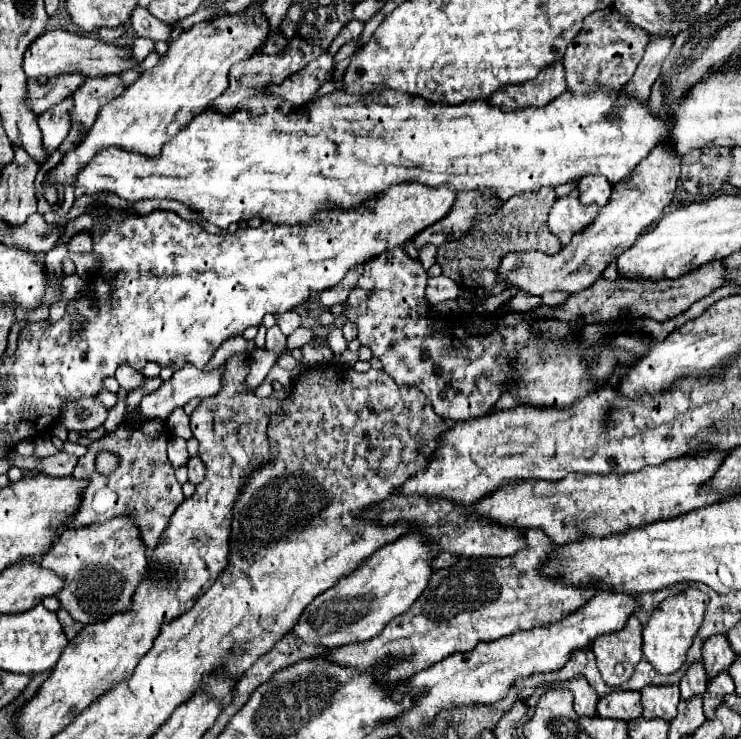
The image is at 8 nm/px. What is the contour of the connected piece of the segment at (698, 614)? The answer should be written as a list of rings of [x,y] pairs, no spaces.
[[[688,589],[686,593],[680,593],[676,597],[668,597],[650,617],[650,621],[644,625],[644,657],[646,661],[662,675],[676,673],[682,663],[686,661],[686,653],[692,647],[692,641],[704,621],[704,613],[708,607],[708,595],[698,589]]]

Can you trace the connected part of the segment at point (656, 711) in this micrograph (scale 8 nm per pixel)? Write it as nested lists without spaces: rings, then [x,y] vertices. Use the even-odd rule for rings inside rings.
[[[650,685],[642,693],[642,715],[646,719],[672,721],[676,715],[676,705],[680,701],[678,685]]]

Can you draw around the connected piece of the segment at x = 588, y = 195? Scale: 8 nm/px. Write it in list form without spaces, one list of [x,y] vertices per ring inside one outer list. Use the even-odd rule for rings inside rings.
[[[588,175],[588,179],[578,179],[576,185],[578,193],[580,193],[580,201],[584,205],[606,205],[612,193],[612,187],[608,187],[608,179],[600,179],[600,177],[592,177]]]

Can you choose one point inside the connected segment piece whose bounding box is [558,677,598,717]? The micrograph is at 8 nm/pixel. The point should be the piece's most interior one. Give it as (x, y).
(585, 698)

